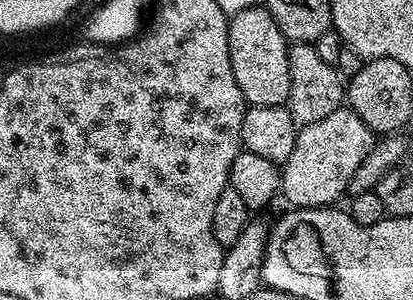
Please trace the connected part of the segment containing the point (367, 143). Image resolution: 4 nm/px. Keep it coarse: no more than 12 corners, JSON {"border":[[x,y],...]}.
{"border":[[346,106],[301,125],[281,169],[295,209],[333,205],[375,143]]}

